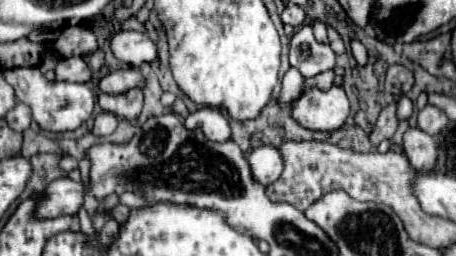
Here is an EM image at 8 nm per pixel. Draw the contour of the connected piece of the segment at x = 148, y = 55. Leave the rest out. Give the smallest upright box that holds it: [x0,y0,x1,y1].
[110,30,158,64]

